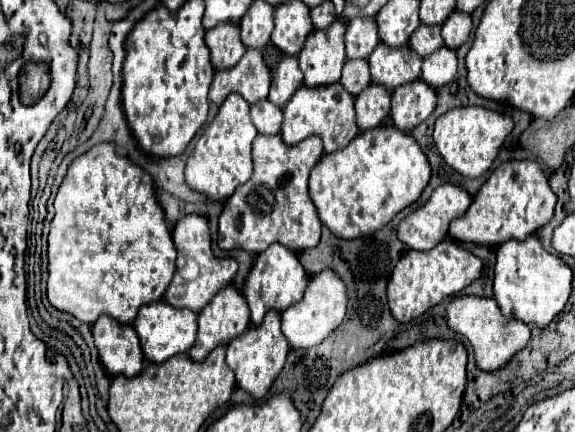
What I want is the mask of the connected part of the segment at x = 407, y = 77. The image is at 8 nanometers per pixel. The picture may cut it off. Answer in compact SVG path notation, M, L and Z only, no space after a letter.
M378 43L378 47L368 57L368 63L372 83L378 83L388 91L394 91L396 87L418 79L422 67L422 59L418 59L410 47L392 49L384 43Z

